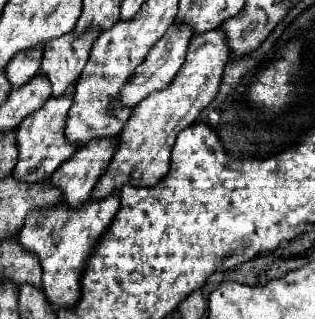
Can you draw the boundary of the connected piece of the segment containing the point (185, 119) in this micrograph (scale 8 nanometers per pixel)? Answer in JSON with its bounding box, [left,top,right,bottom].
[89,30,227,200]

